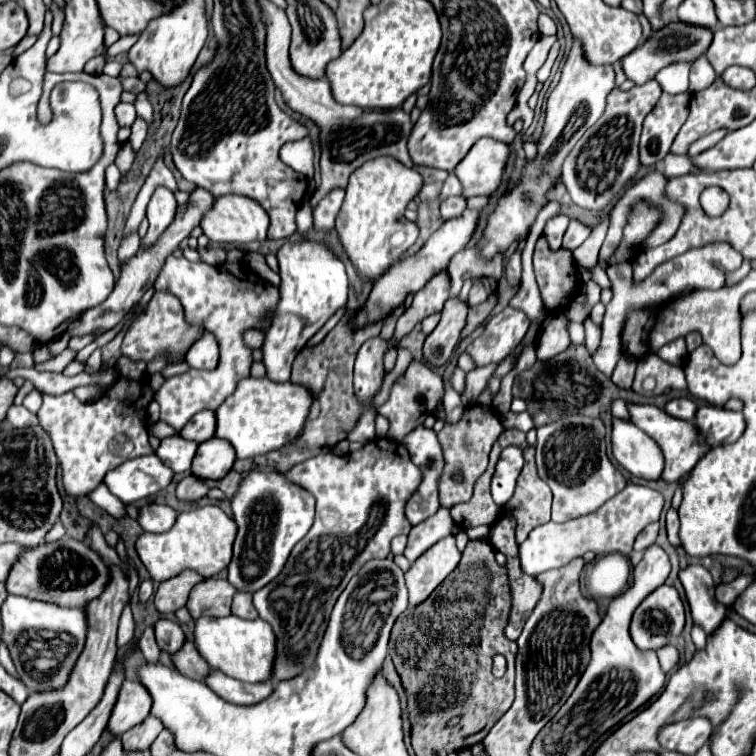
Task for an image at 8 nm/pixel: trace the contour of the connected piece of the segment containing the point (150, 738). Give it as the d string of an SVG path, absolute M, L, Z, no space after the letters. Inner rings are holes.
M150 715L144 723L128 729L120 737L120 741L122 741L126 751L144 751L144 749L148 749L154 743L154 739L160 735L162 729L164 729L164 723Z

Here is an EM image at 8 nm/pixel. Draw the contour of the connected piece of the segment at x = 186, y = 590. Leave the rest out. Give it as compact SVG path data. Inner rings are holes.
M184 571L178 577L172 577L168 581L162 581L156 591L156 609L162 615L172 615L176 609L184 607L190 595L190 589L200 583L202 577L194 571Z

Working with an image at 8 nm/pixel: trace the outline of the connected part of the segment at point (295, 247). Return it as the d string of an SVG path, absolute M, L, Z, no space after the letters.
M308 239L296 243L284 243L278 251L280 265L280 301L276 305L276 313L272 325L266 331L266 339L262 345L262 363L266 367L266 377L272 381L288 381L290 367L298 351L306 345L306 341L322 329L322 325L346 305L348 299L348 277L344 263L336 259L336 255Z

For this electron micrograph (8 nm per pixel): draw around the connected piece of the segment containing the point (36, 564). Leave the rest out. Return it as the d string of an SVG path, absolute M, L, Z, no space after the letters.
M60 539L56 543L42 543L24 553L20 561L12 567L6 589L12 595L24 595L30 599L40 599L56 603L62 607L86 607L92 599L100 597L112 579L110 565L88 545L76 539Z

